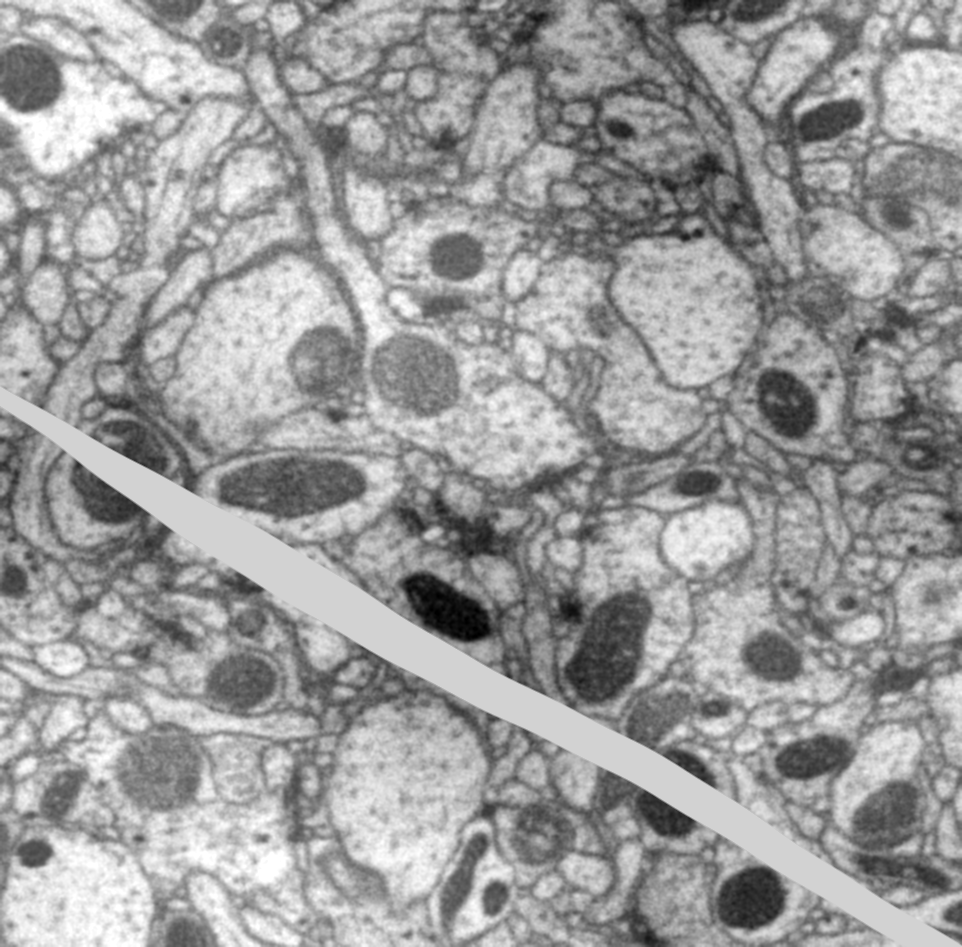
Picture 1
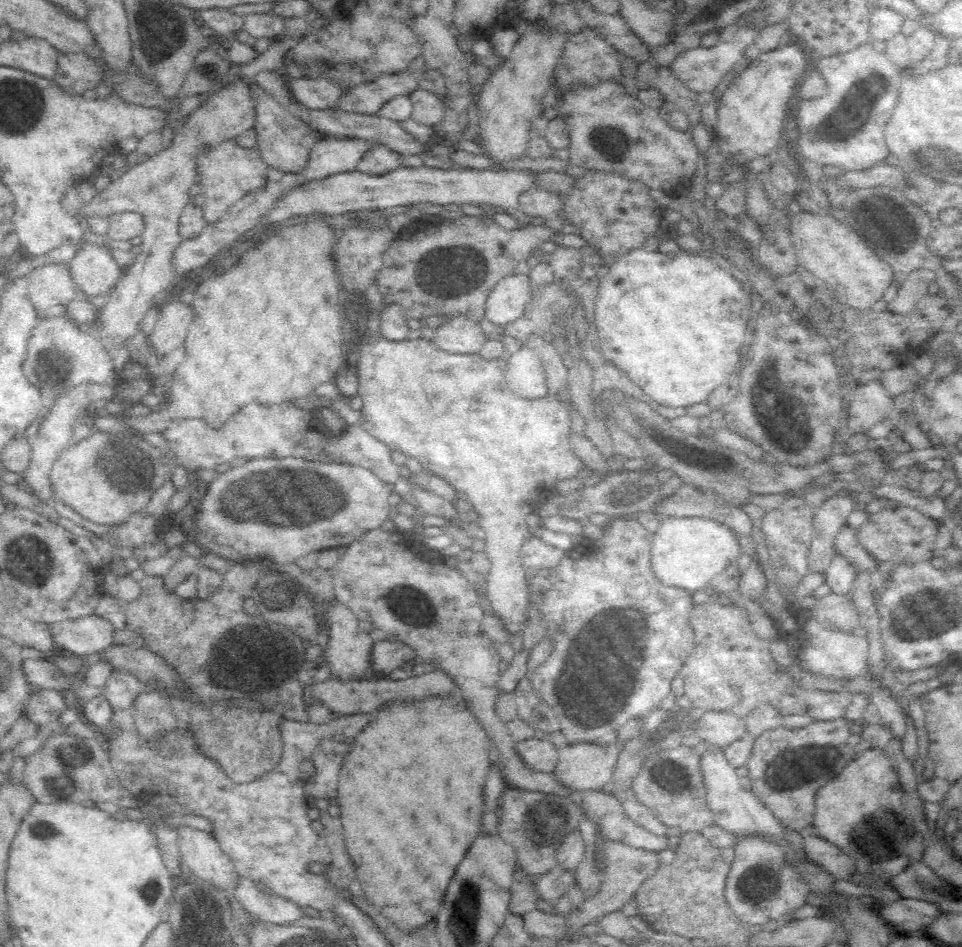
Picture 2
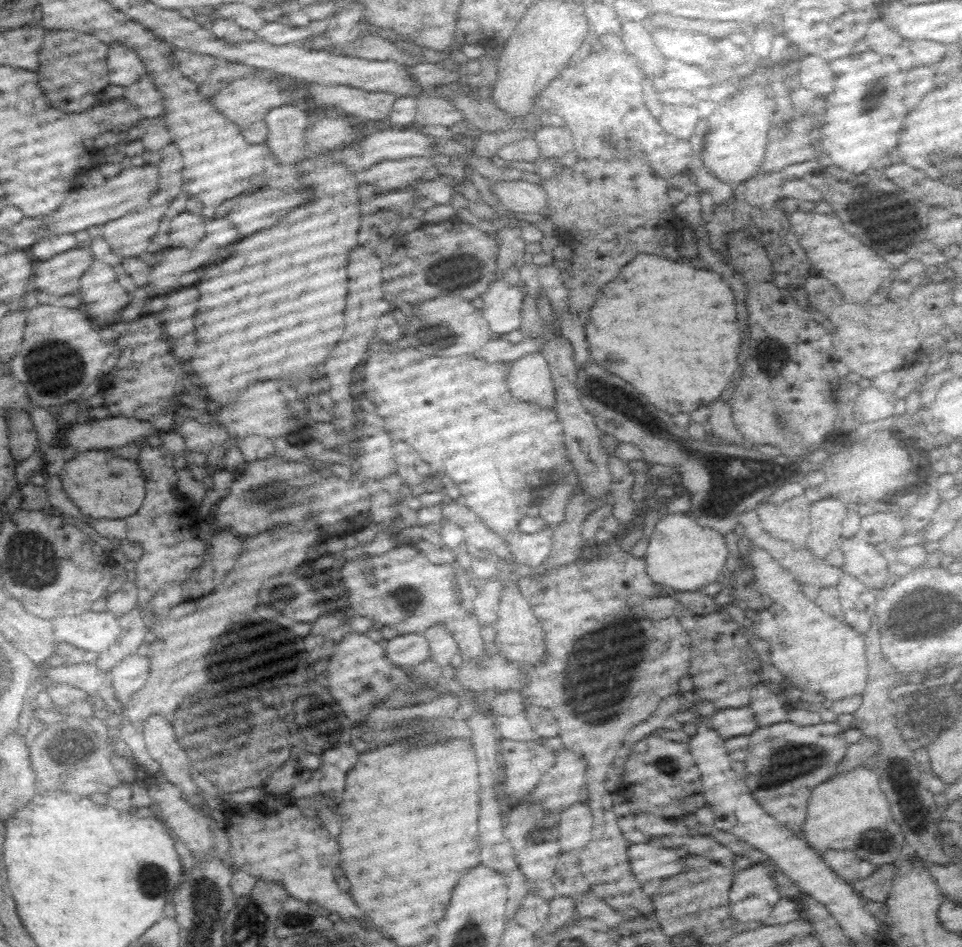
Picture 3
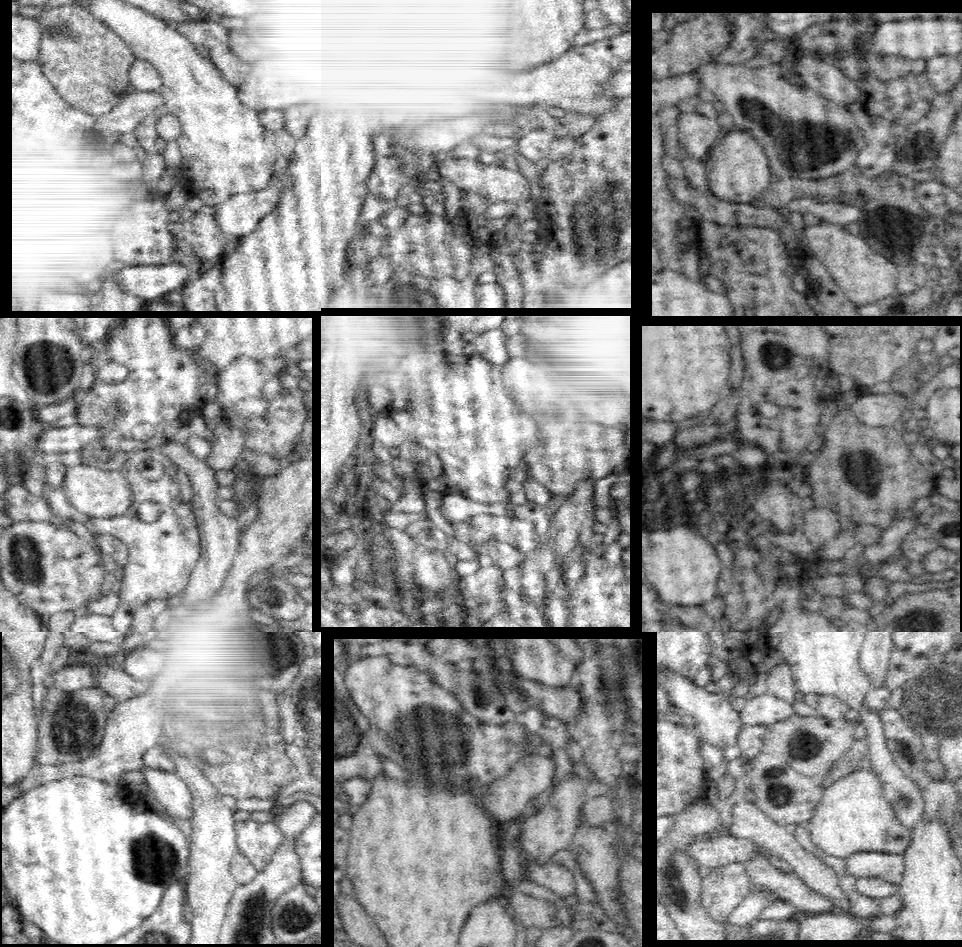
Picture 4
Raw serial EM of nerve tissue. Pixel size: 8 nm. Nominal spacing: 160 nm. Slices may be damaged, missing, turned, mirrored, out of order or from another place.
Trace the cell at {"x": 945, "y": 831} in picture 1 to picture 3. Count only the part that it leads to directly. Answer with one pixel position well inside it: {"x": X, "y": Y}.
{"x": 959, "y": 885}

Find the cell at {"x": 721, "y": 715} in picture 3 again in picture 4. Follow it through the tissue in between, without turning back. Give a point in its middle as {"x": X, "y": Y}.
{"x": 768, "y": 709}

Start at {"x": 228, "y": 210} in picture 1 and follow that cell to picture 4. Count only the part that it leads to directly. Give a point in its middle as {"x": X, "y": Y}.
{"x": 225, "y": 151}

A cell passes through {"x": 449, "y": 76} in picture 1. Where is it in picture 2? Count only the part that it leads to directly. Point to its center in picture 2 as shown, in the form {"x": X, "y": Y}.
{"x": 428, "y": 11}

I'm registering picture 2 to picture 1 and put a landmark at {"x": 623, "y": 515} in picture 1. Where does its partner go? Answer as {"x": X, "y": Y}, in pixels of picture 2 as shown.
{"x": 616, "y": 527}

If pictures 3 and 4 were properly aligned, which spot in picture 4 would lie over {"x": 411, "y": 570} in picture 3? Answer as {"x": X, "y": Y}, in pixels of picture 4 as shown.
{"x": 399, "y": 565}

